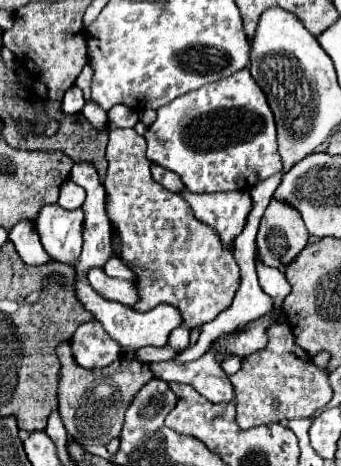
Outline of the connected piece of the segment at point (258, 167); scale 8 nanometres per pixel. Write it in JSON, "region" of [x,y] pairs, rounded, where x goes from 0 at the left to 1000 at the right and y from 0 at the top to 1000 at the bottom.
{"region":[[[707,148],[689,161],[613,178],[554,204],[507,212],[496,225],[460,234],[460,260],[431,273],[431,341],[472,354],[531,380],[543,406],[560,414],[625,414],[736,406],[754,388],[771,388],[824,367],[830,345],[812,324],[812,273],[801,238],[777,200],[730,161],[730,148]]]}

